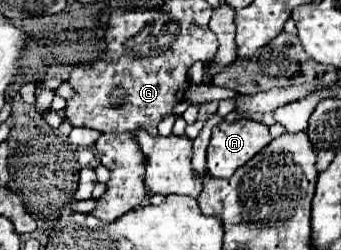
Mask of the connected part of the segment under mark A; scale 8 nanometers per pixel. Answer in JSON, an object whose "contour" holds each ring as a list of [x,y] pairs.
{"contour":[[[251,119],[219,123],[213,127],[207,147],[207,171],[211,177],[227,179],[237,167],[245,165],[255,153],[271,143],[269,127]]]}

